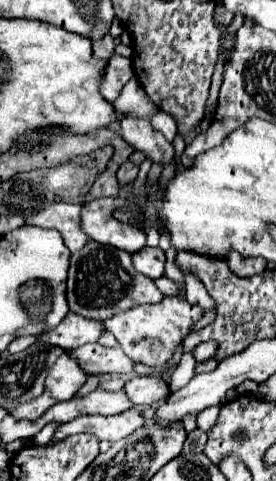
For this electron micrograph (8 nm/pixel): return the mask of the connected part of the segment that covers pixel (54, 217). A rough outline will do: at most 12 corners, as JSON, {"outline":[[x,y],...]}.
{"outline":[[57,202],[25,218],[55,228],[71,252],[87,244],[79,204]]}

